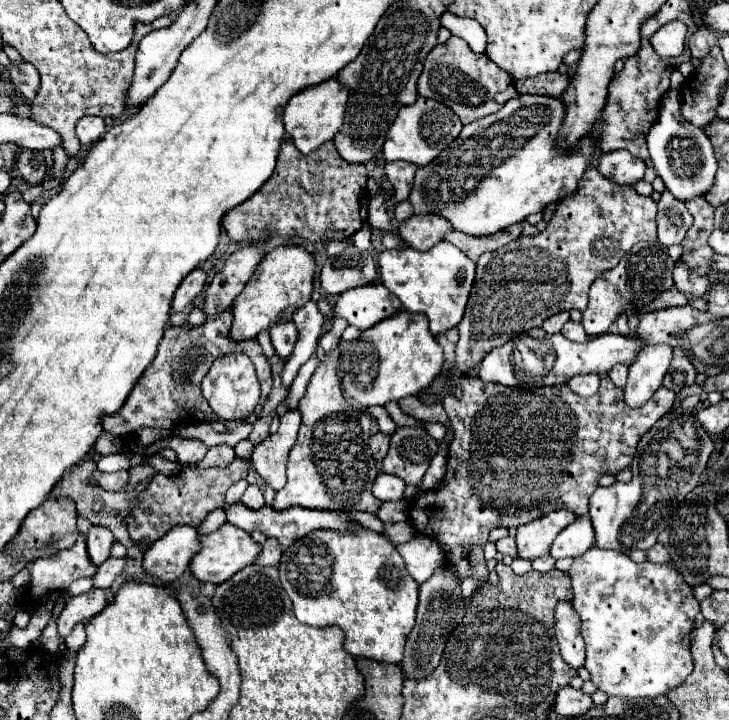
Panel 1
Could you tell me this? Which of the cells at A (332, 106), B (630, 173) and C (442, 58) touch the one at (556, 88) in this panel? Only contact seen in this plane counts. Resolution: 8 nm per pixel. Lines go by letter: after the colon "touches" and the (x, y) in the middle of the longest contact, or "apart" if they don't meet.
A: apart
B: apart
C: touches (515, 88)

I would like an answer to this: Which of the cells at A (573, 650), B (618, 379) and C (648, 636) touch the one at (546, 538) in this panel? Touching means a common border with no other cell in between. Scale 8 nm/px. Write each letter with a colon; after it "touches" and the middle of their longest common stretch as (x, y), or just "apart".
A: apart
B: apart
C: apart

